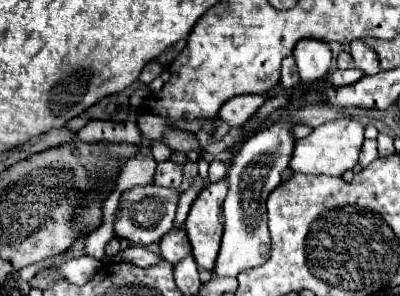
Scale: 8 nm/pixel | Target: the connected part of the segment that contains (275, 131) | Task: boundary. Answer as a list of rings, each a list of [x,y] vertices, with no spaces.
[[[280,121],[268,129],[250,135],[238,145],[228,163],[228,195],[224,201],[224,235],[222,247],[212,271],[214,277],[236,277],[240,271],[262,265],[270,255],[270,233],[266,227],[266,199],[274,187],[280,185],[282,173],[288,169],[294,139],[290,135],[292,123]]]

